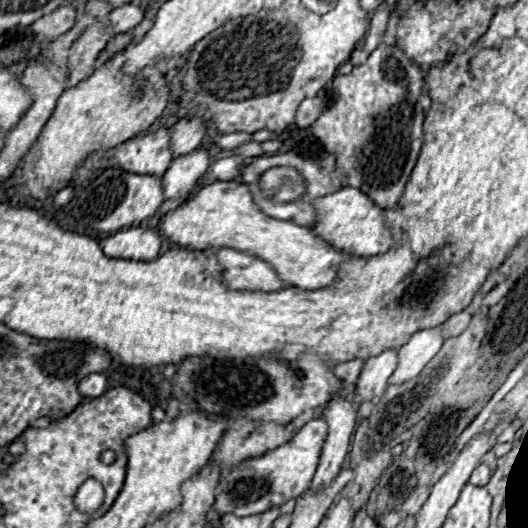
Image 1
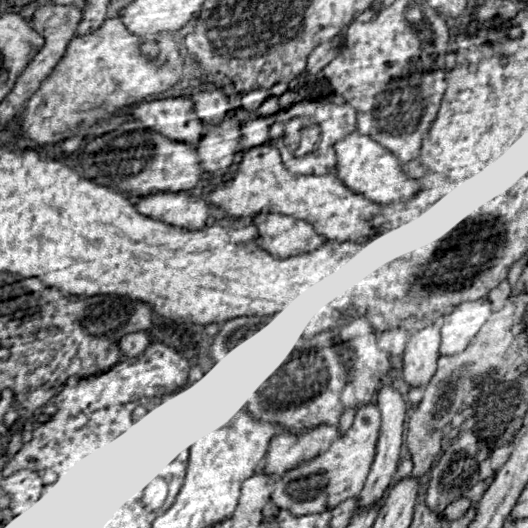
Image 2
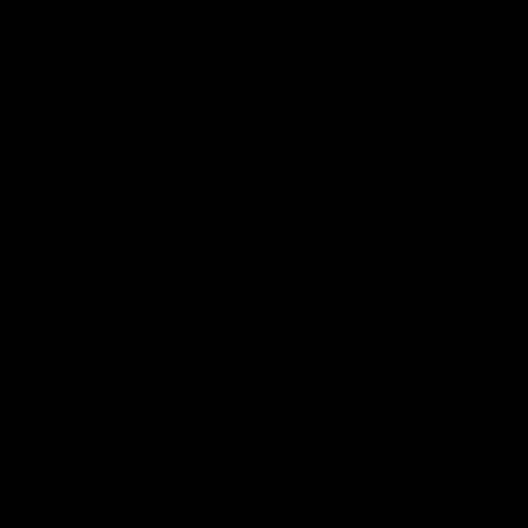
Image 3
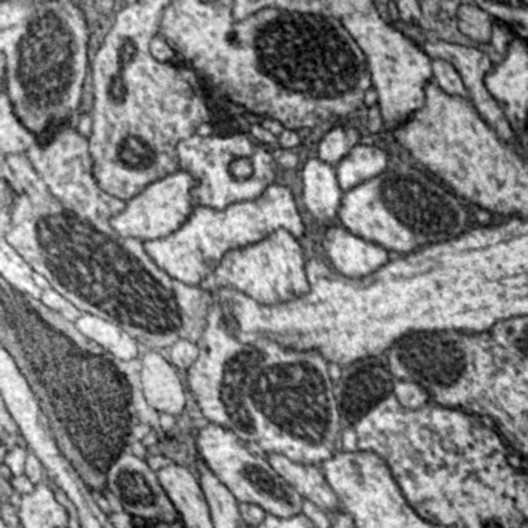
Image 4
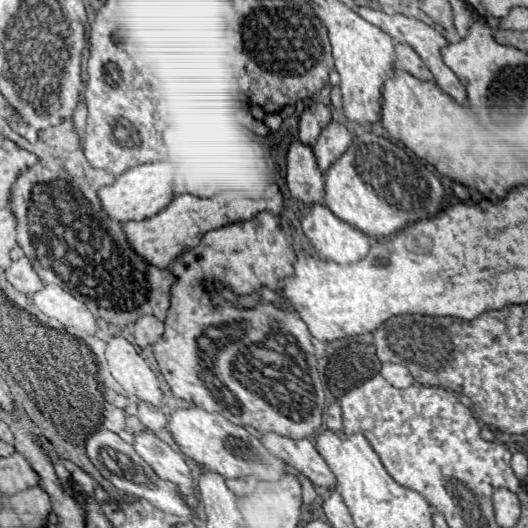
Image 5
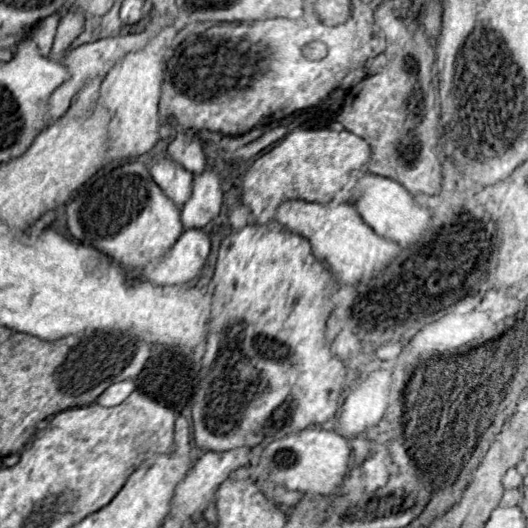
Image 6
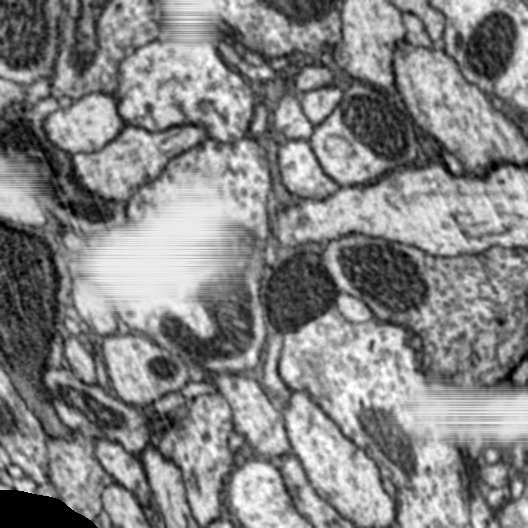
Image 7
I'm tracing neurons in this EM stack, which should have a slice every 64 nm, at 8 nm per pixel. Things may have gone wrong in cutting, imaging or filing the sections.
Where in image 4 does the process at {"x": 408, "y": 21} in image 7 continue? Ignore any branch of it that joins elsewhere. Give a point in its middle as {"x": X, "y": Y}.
{"x": 446, "y": 76}

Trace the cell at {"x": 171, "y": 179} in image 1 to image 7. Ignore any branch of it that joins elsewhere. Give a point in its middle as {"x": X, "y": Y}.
{"x": 289, "y": 120}

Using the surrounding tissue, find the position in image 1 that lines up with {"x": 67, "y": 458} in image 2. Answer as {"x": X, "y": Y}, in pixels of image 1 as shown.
{"x": 32, "y": 502}

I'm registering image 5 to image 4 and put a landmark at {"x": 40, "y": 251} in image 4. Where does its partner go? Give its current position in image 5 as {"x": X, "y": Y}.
{"x": 26, "y": 220}

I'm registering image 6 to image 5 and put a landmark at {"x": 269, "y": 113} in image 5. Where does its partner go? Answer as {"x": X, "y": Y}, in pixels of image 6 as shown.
{"x": 242, "y": 134}

